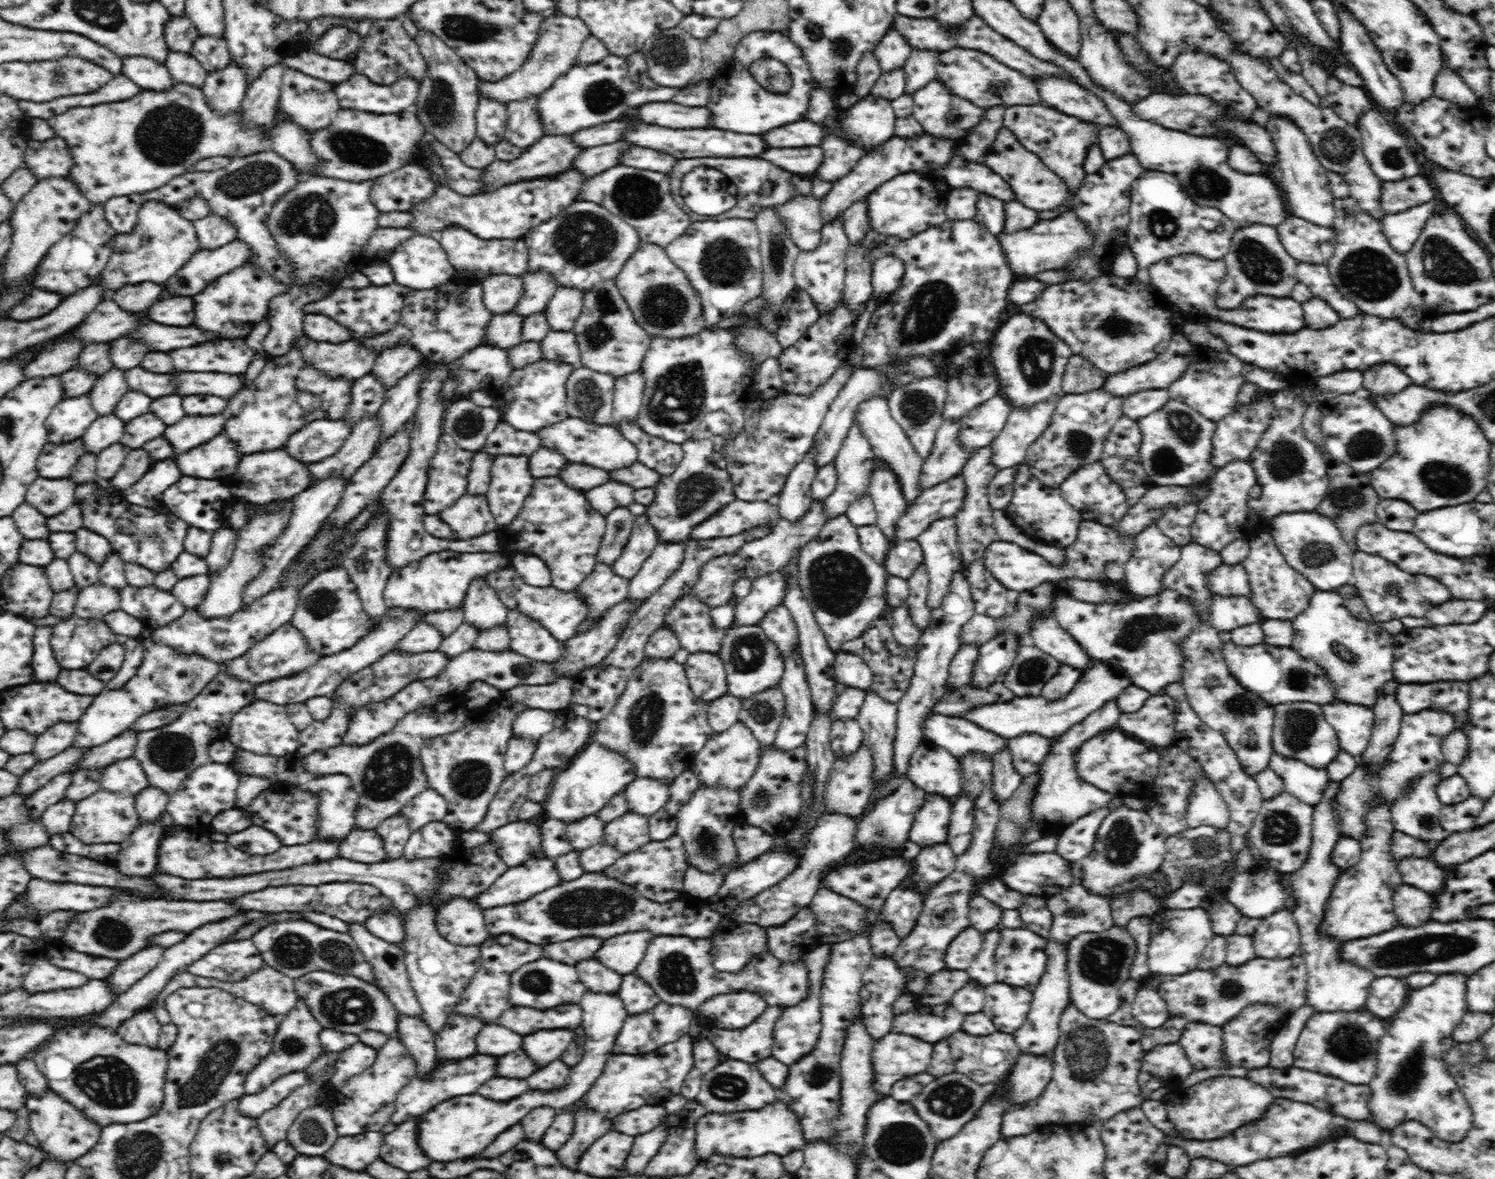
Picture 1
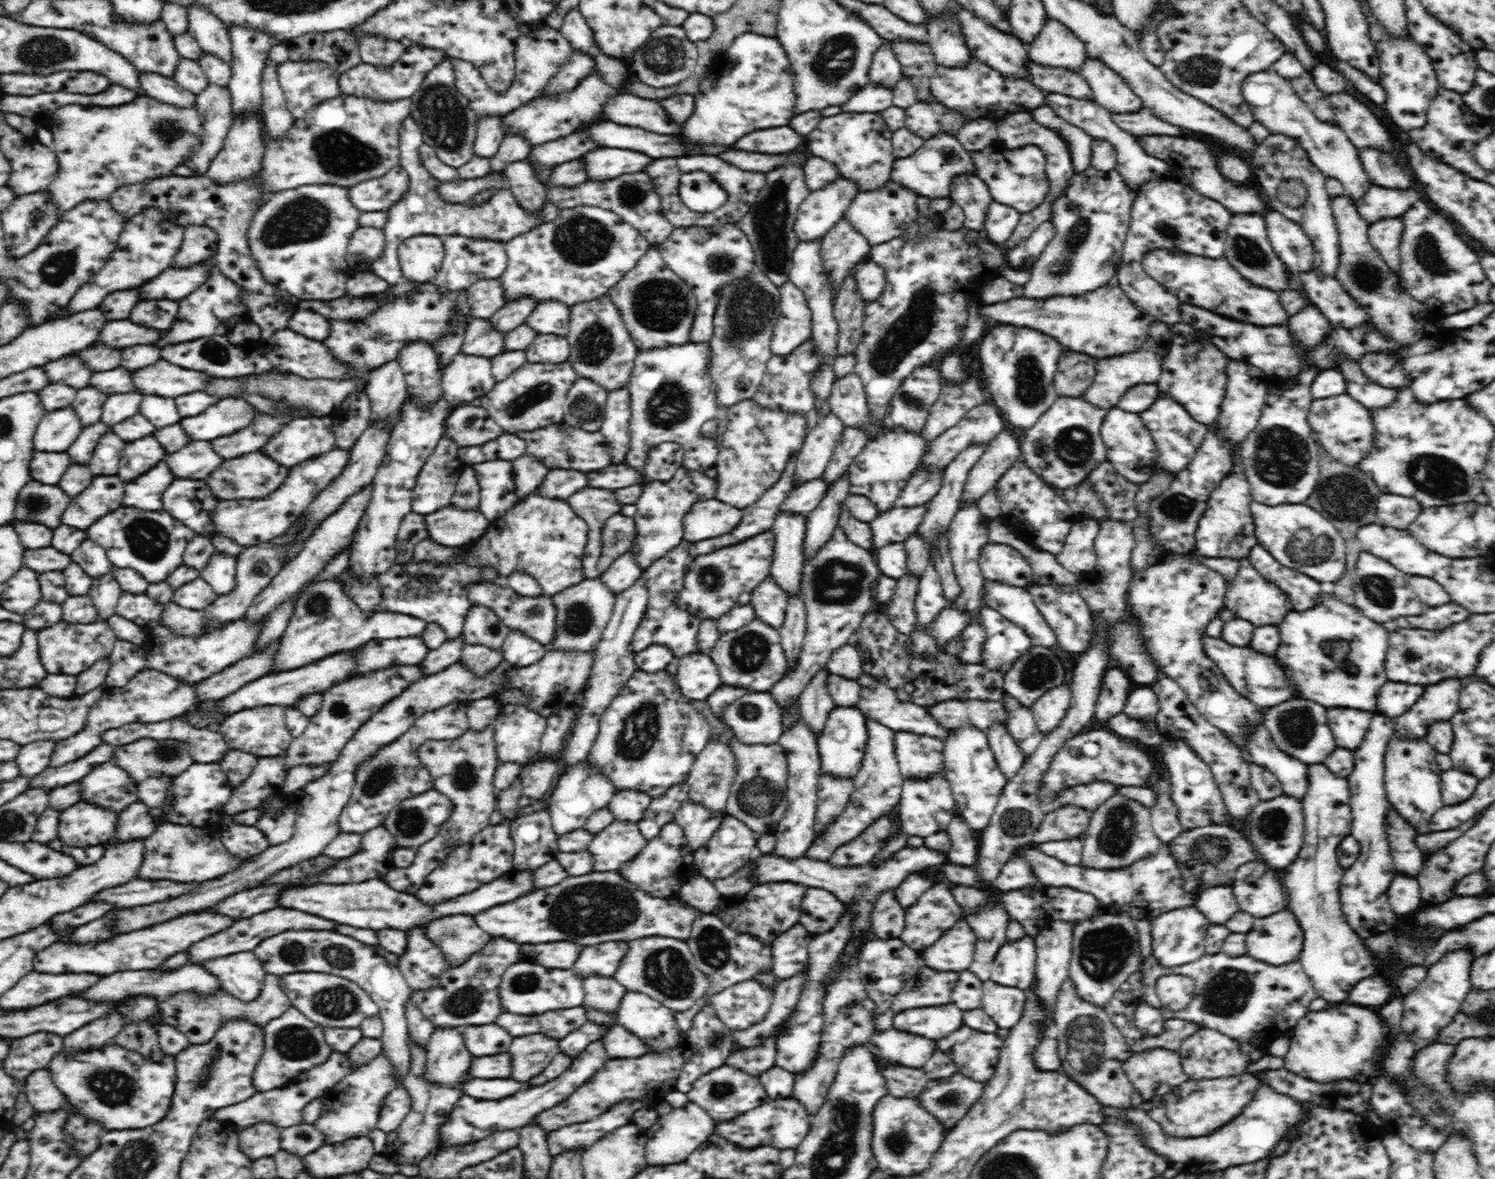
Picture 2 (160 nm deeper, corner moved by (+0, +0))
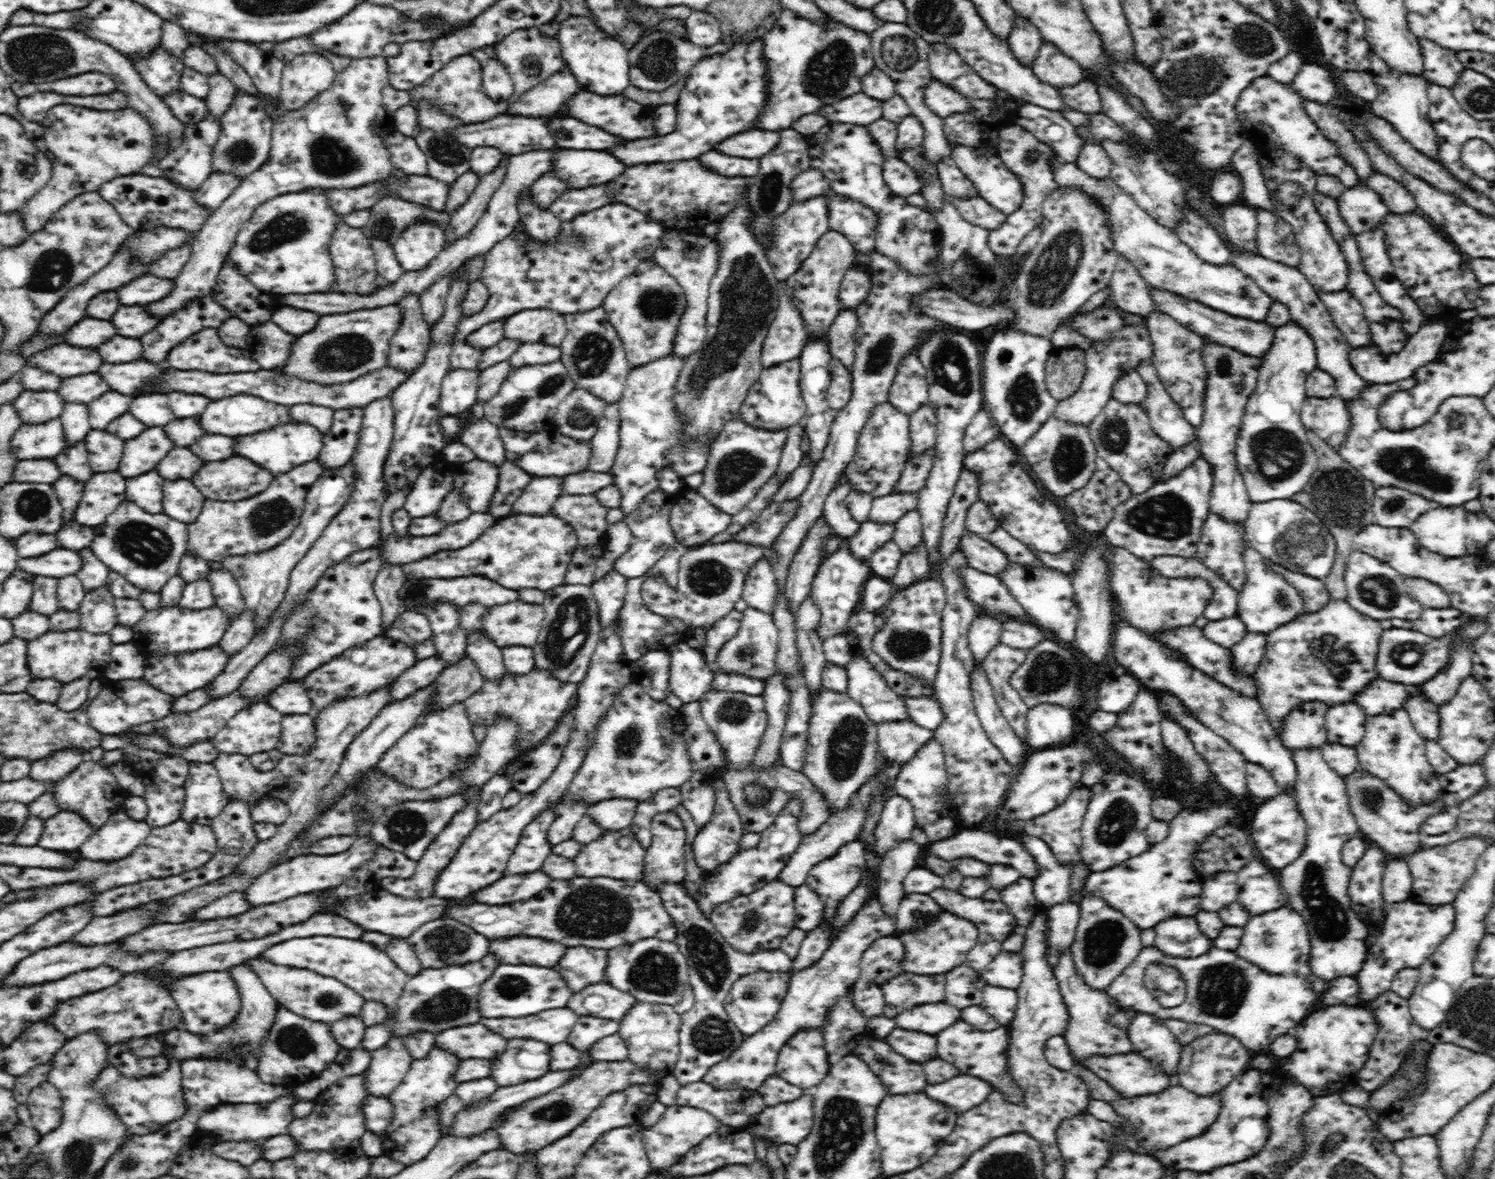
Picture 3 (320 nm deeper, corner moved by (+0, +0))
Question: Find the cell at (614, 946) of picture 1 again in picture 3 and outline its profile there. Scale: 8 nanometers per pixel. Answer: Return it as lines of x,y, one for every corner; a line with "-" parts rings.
568,948
553,968
560,972
568,988
576,993
590,984
603,982
607,963
607,950
598,948

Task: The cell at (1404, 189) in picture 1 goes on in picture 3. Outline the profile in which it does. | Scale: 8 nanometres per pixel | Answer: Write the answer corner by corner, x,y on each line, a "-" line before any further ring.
1358,184
1355,187
1344,189
1344,192
1337,198
1337,202
1339,203
1342,218
1356,235
1374,229
1379,220
1390,213
1379,194
1375,190
1368,188
1366,184

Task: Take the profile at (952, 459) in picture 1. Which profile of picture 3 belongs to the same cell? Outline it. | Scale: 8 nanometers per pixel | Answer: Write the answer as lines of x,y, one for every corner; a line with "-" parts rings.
898,492
874,497
869,520
878,524
892,524
909,510
917,508
917,492

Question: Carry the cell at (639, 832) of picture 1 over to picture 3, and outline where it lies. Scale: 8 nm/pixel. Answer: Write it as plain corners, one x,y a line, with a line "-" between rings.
624,828
605,832
596,840
585,844
573,858
576,864
576,877
606,877
622,881
643,881
645,878
645,848
638,842
636,835

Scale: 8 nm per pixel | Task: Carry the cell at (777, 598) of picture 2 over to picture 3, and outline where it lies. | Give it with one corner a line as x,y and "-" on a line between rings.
762,557
748,571
741,598
749,607
771,615
778,591
774,571
768,560

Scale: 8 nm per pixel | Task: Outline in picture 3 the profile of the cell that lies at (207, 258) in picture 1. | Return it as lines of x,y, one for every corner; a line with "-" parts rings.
144,274
134,278
116,290
118,301
123,306
148,305
168,296
174,288
174,280

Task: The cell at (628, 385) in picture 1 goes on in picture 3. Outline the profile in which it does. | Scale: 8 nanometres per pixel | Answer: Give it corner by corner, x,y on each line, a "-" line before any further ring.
618,403
606,406
603,417
597,424
597,431
591,438
591,457
587,470
592,472
610,472
619,447
619,415

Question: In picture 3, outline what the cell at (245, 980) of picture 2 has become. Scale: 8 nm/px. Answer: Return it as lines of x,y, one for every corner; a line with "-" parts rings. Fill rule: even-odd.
238,964
228,968
228,972
236,981
236,987
240,992
240,1003
242,1003
241,1012
231,1025
228,1025
222,1031
212,1032
206,1035
192,1034
178,1028
166,1032
160,1038
164,1043
164,1052
166,1056
173,1057
179,1061
188,1060
188,1058
215,1058
215,1060
230,1060
238,1052
241,1058
246,1060
243,1064
255,1067
255,1063
260,1056
260,1048
266,1042
268,1030
272,1028
277,1014
278,1004
275,998
264,986
261,978
249,966
-
237,1048
237,1049
236,1049

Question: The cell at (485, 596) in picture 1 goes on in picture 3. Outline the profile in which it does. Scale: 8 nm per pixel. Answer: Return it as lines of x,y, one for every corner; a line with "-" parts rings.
481,630
468,634
466,654
474,661
486,681
495,680
500,683
500,678
507,672
502,648

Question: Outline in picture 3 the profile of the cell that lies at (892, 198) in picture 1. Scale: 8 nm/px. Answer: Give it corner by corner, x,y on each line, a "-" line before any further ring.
833,194
829,198
829,230
843,234
856,251
875,251
876,213
857,200

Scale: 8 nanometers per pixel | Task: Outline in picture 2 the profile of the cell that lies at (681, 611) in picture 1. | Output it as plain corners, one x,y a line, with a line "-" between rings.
684,539
676,548
653,562
641,574
649,595
644,616
631,640
630,649
634,653
640,652
652,644
669,648
678,658
699,652
696,640
696,628
699,627
698,619
690,620
690,614
686,614
683,608
677,607
677,592
683,588
685,569
690,562
690,544

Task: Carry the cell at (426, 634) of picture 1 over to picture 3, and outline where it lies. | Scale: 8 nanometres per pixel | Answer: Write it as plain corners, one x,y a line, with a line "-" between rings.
378,634
363,644
345,650
344,654
309,672
301,683
311,700
312,714
316,715
326,706
330,706
334,700
348,698
348,696
366,697
366,694
378,688
391,686
393,680
408,670
416,661
413,648
406,646
406,643

